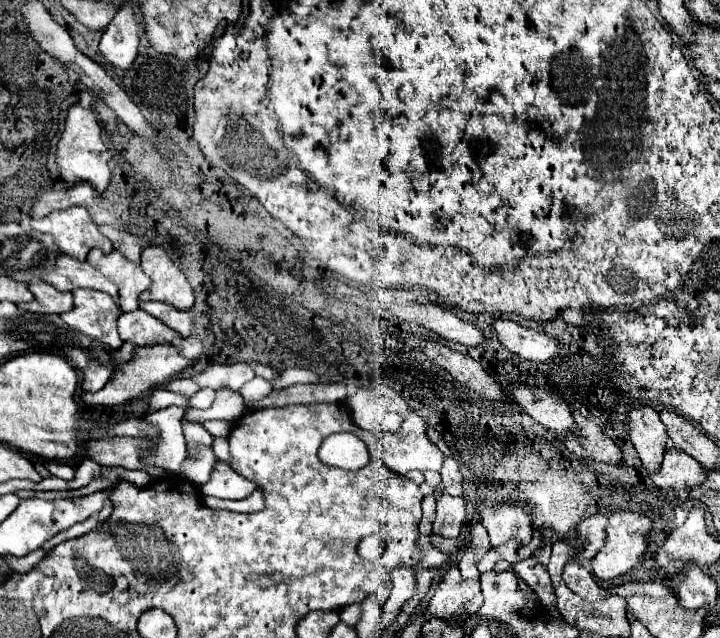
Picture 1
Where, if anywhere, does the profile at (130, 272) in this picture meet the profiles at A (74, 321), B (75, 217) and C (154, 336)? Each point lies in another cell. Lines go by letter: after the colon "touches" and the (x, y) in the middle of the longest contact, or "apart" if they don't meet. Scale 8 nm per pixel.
A: touches (118, 307)
B: touches (100, 250)
C: touches (129, 311)

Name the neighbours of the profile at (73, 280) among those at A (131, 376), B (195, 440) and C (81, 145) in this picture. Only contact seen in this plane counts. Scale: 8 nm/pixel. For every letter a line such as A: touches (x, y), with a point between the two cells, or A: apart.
A: apart
B: apart
C: apart

